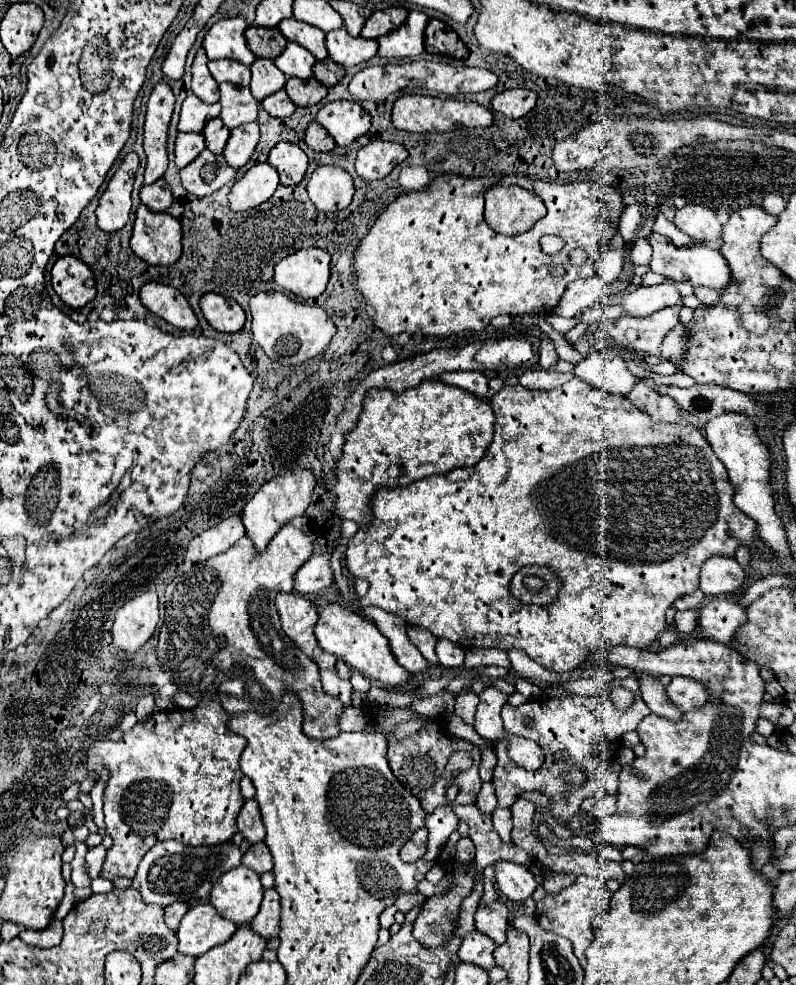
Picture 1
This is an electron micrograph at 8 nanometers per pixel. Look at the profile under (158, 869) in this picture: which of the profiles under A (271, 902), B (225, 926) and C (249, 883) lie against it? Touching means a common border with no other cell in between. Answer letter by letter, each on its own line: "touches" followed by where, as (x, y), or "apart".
A: apart
B: touches (200, 901)
C: touches (219, 878)

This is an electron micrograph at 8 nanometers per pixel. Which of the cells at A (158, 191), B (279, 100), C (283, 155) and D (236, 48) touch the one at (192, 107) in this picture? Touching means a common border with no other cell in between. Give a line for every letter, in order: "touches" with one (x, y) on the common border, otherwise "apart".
A: apart
B: apart
C: apart
D: apart

